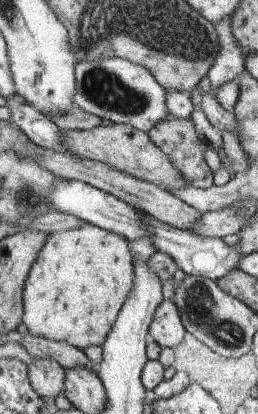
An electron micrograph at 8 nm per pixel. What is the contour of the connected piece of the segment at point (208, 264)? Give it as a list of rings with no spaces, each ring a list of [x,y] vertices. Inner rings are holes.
[[[65,180],[56,184],[50,193],[55,211],[71,214],[87,224],[95,225],[129,242],[150,238],[155,252],[167,254],[185,276],[199,276],[216,281],[230,269],[238,267],[241,259],[234,246],[226,245],[221,238],[204,238],[189,230],[177,229],[137,210],[114,195],[98,190],[85,182]]]

